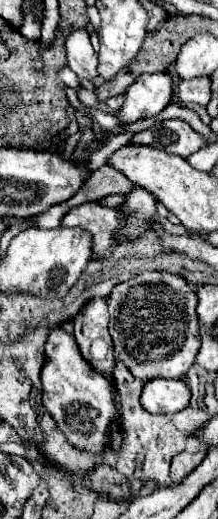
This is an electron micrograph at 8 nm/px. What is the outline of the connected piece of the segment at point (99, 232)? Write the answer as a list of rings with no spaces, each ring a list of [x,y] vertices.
[[[86,202],[82,206],[72,208],[62,218],[62,226],[78,226],[90,232],[94,256],[102,258],[102,256],[108,256],[116,244],[112,238],[112,232],[118,226],[118,210],[100,206],[96,202]]]

